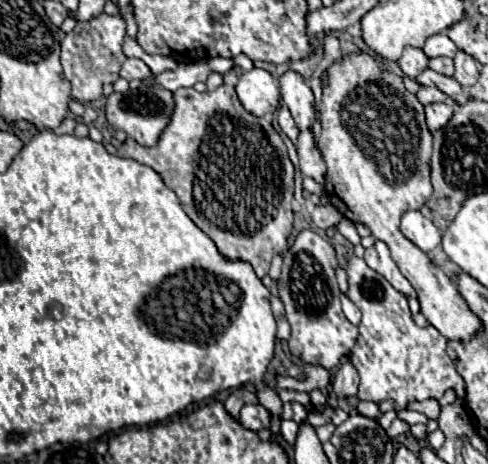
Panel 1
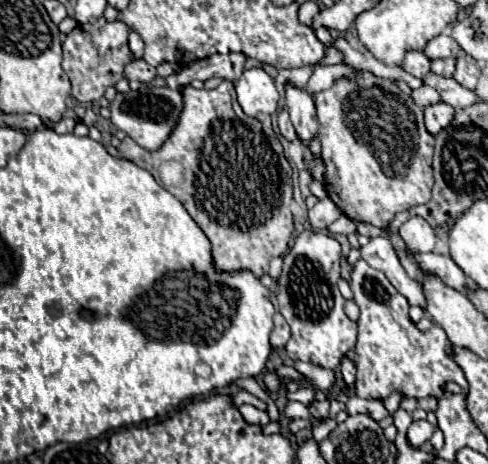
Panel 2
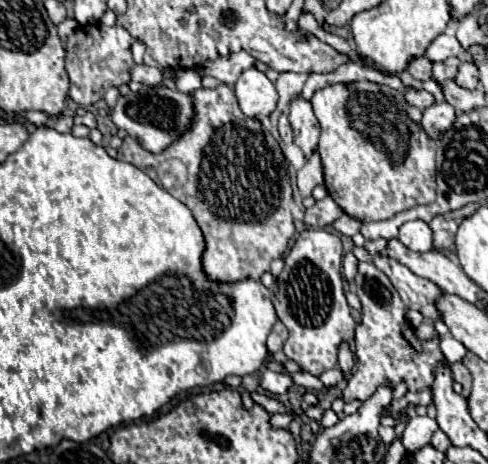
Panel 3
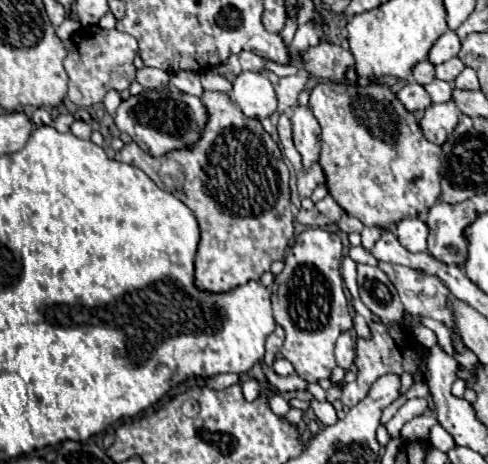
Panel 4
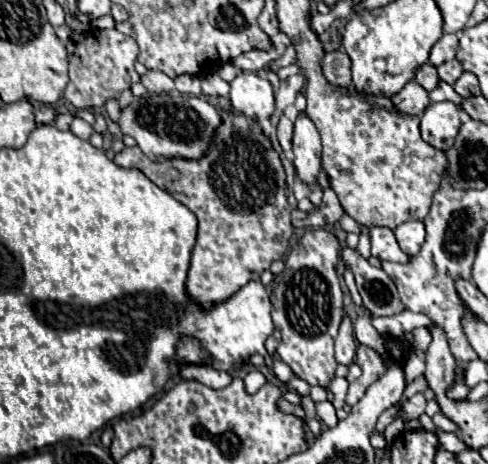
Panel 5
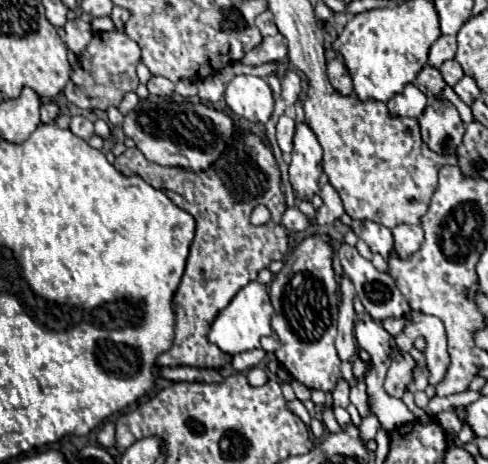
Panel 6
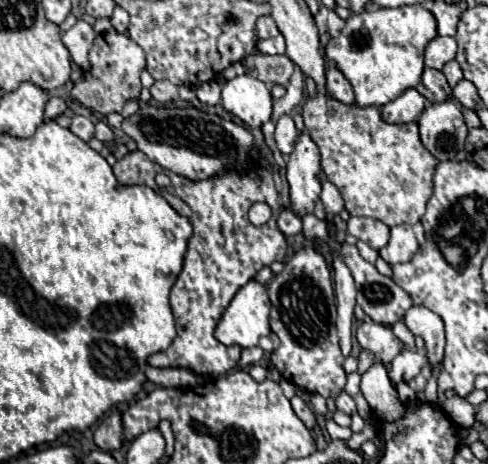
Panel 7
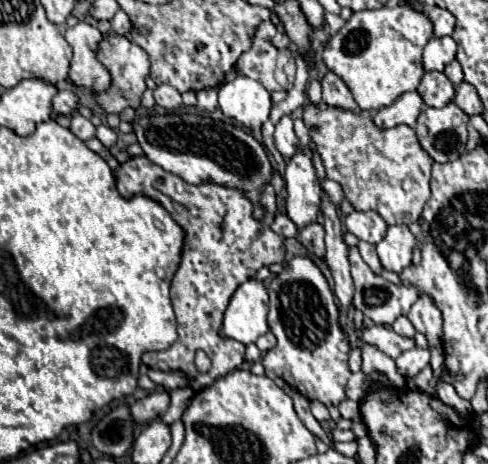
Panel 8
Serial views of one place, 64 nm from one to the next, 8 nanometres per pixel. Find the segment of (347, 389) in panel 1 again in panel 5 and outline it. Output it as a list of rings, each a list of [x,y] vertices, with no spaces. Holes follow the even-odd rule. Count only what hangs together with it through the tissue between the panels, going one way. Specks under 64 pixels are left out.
[[[346,316],[344,322],[340,324],[340,332],[336,336],[336,362],[350,366],[356,358],[356,348],[358,348],[358,340],[354,336],[354,328],[350,318]]]

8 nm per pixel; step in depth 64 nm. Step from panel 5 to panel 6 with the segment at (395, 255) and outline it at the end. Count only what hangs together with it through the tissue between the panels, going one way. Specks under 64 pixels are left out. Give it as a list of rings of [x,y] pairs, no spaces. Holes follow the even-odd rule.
[[[354,220],[352,222],[352,230],[356,232],[358,238],[362,238],[372,252],[378,252],[382,258],[392,258],[394,252],[392,252],[392,232],[386,228],[386,226],[380,226],[376,222],[370,222],[370,220]]]

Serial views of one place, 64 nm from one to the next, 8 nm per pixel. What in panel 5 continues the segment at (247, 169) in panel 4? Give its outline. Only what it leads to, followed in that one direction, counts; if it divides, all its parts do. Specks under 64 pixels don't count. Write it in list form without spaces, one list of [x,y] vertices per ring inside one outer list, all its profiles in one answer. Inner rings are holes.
[[[220,110],[222,122],[216,128],[208,152],[196,160],[186,158],[170,158],[166,162],[152,162],[150,158],[140,152],[138,146],[124,148],[116,154],[114,162],[124,168],[138,168],[142,170],[154,184],[160,186],[160,168],[174,166],[180,172],[180,188],[172,188],[170,192],[188,206],[198,218],[198,240],[192,250],[190,272],[186,280],[188,294],[196,298],[204,308],[210,308],[216,302],[226,300],[236,290],[240,290],[250,280],[258,280],[264,270],[270,268],[274,260],[280,260],[288,250],[288,240],[292,236],[292,222],[290,222],[290,204],[286,200],[286,172],[278,152],[272,148],[268,136],[260,130],[256,120],[248,120],[232,110]]]

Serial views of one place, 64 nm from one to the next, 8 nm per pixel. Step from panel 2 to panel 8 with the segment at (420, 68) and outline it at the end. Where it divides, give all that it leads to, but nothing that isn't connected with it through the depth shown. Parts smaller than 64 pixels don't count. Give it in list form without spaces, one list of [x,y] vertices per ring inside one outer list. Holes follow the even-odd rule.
[[[426,72],[418,86],[418,94],[426,106],[442,108],[454,98],[454,86],[442,72]]]

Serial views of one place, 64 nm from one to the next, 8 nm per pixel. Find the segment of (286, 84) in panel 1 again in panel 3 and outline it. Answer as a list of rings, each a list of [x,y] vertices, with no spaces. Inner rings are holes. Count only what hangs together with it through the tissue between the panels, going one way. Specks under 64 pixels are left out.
[[[296,96],[290,102],[290,124],[294,130],[294,142],[304,150],[308,158],[316,150],[318,136],[320,136],[320,124],[314,116],[310,100]]]

